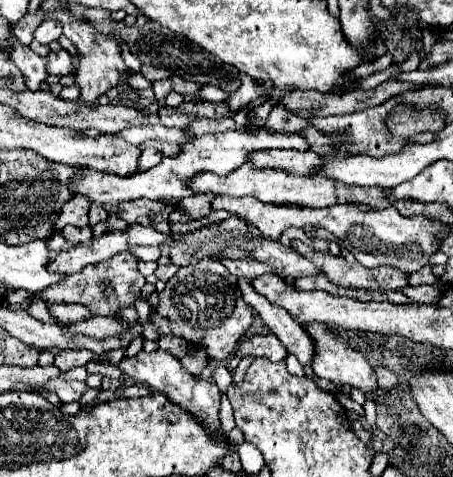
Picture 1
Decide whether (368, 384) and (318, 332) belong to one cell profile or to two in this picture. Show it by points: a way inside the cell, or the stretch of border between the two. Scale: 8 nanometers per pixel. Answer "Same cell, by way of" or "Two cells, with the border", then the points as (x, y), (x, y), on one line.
Same cell, by way of (344, 356)

